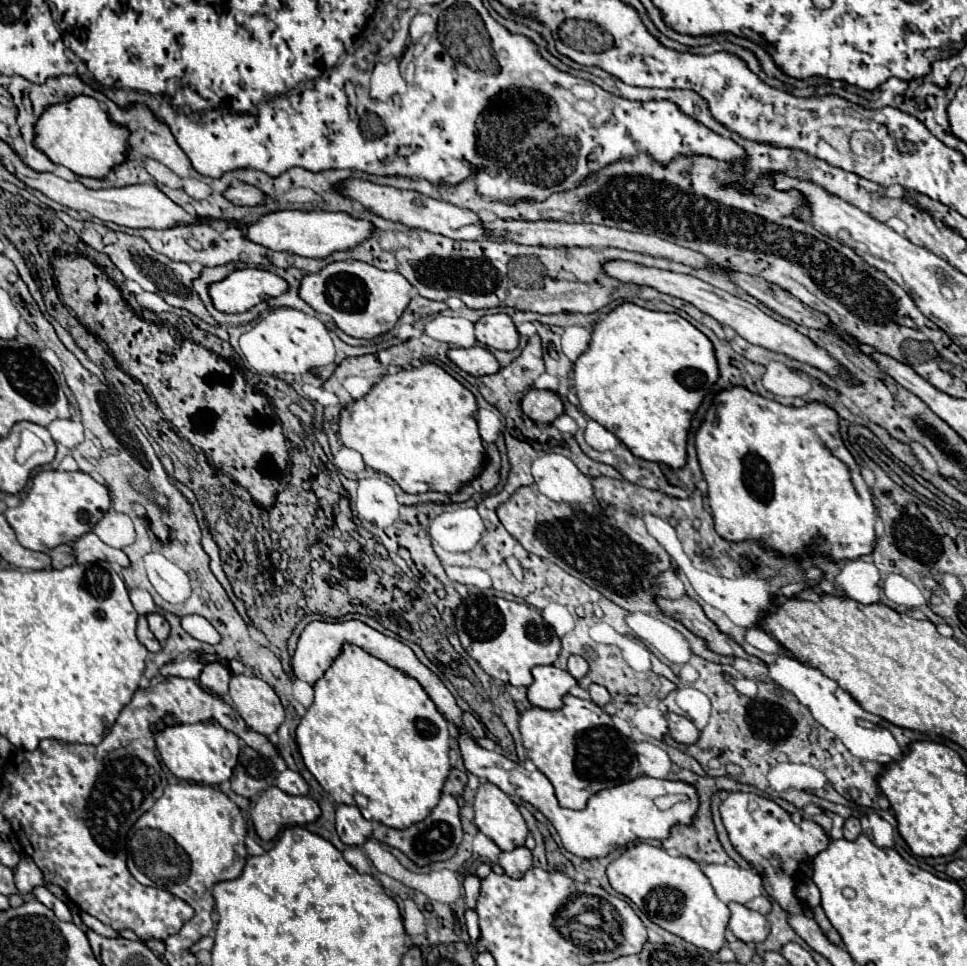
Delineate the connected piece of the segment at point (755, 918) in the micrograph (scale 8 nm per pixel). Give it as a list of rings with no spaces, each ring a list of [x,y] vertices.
[[[729,903],[731,909],[731,919],[729,919],[729,929],[733,935],[745,943],[761,943],[769,935],[769,923],[765,915],[747,909],[745,905],[739,903]]]

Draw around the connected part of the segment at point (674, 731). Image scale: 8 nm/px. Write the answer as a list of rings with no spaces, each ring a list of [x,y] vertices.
[[[671,713],[671,715],[667,715],[667,719],[669,719],[669,733],[677,743],[691,745],[691,743],[695,743],[699,739],[697,727],[687,717]]]

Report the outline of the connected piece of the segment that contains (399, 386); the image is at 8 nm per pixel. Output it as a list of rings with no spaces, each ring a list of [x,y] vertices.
[[[425,363],[421,367],[415,367],[411,371],[399,371],[397,375],[385,375],[363,399],[359,401],[353,401],[351,405],[343,407],[341,413],[339,413],[339,431],[337,435],[341,437],[341,443],[349,449],[355,449],[361,453],[365,465],[369,469],[373,469],[375,473],[383,473],[387,477],[391,477],[405,493],[427,493],[427,491],[437,491],[437,493],[459,493],[463,485],[469,485],[483,469],[483,463],[485,463],[485,449],[483,449],[483,439],[477,431],[477,401],[475,401],[475,395],[465,389],[459,381],[455,381],[451,375],[447,375],[441,367],[433,365],[433,363]]]

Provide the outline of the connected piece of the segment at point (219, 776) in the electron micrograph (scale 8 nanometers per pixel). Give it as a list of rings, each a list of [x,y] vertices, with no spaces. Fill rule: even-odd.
[[[203,721],[195,725],[173,725],[155,735],[157,749],[169,771],[187,781],[203,785],[219,785],[231,777],[231,771],[239,755],[239,739],[215,721]]]

